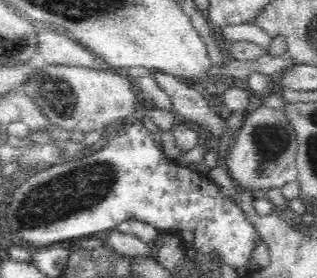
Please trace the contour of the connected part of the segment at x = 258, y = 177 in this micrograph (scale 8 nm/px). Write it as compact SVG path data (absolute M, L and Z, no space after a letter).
M262 105L244 117L237 131L237 138L230 148L223 165L228 168L232 180L241 184L244 191L253 188L266 192L269 188L282 188L286 182L294 182L299 175L297 165L298 139L284 108Z

